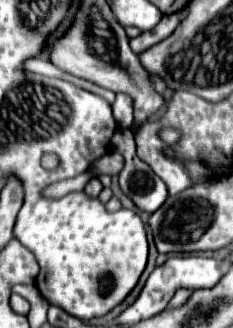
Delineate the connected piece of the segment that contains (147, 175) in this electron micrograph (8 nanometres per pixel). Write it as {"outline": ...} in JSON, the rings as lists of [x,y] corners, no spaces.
{"outline":[[[125,132],[125,166],[119,172],[119,186],[139,210],[153,214],[167,200],[165,182],[135,154],[133,134]]]}

